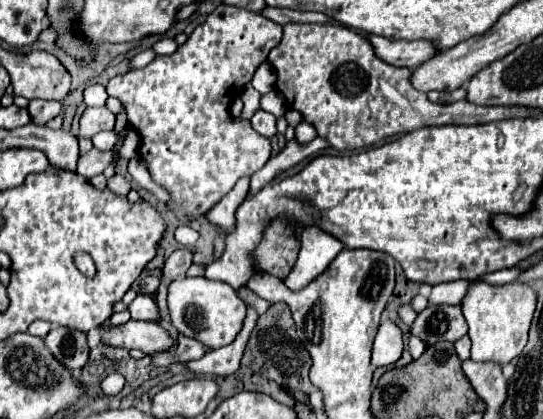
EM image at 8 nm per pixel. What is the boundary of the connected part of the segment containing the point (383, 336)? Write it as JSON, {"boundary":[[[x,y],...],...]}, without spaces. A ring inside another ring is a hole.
{"boundary":[[[391,320],[381,322],[379,332],[375,336],[375,342],[373,342],[371,366],[375,366],[375,368],[391,366],[401,358],[401,354],[403,354],[403,332],[401,332],[401,328]]]}

